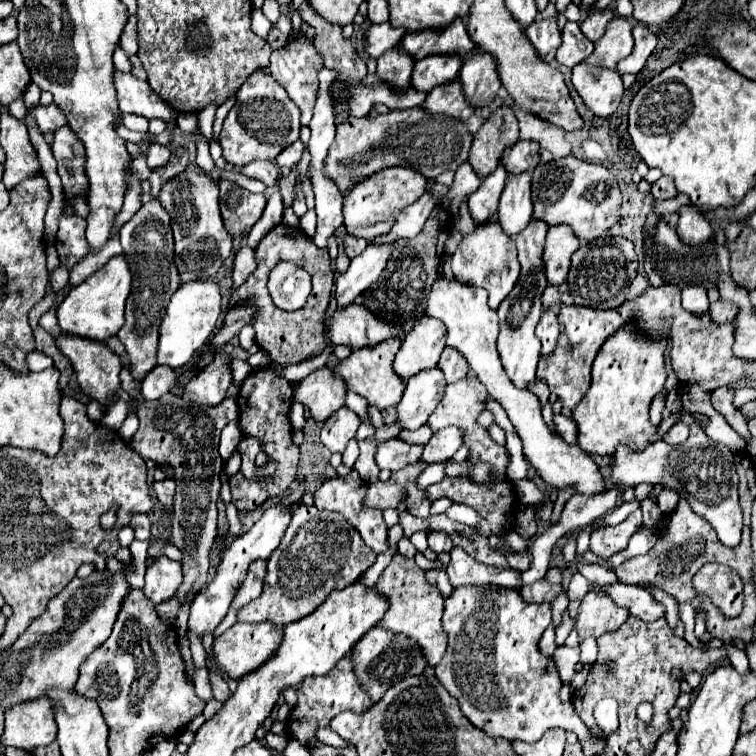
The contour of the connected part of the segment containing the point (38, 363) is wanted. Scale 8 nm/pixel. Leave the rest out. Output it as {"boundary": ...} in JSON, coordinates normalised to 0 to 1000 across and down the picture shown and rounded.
{"boundary":[[[48,463],[36,470],[34,479],[38,489],[45,492],[57,491],[70,483],[70,478],[66,472]]]}

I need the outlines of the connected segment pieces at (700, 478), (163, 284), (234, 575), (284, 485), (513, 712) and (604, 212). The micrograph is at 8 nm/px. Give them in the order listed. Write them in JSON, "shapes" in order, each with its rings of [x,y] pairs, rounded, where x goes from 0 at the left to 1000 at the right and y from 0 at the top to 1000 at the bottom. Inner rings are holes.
{"shapes":[[[[915,565],[913,578],[902,591],[886,591],[876,581],[860,586],[852,597],[828,597],[828,591],[817,591],[815,602],[810,602],[810,623],[807,636],[815,644],[841,644],[849,639],[870,639],[878,647],[894,647],[894,652],[913,665],[950,705],[950,713],[974,724],[979,718],[981,705],[981,679],[976,668],[976,628],[971,620],[968,597],[942,583],[926,565]]],[[[198,263],[193,271],[188,271],[185,279],[159,303],[159,319],[175,361],[175,385],[167,398],[167,427],[156,438],[156,446],[167,456],[167,467],[175,480],[175,499],[188,504],[190,496],[206,483],[209,433],[214,427],[225,390],[241,380],[230,351],[225,287],[209,263]]],[[[384,652],[378,657],[373,657],[373,663],[362,671],[357,671],[336,694],[331,702],[315,708],[304,721],[299,721],[291,731],[291,742],[288,742],[288,750],[283,755],[283,763],[280,769],[270,776],[270,782],[265,782],[254,798],[254,806],[251,806],[251,821],[249,821],[249,829],[254,837],[259,840],[270,840],[270,837],[280,837],[288,824],[299,816],[302,806],[304,806],[304,798],[310,795],[317,774],[323,771],[325,761],[328,761],[328,753],[336,742],[341,739],[354,739],[357,731],[370,721],[370,713],[384,692],[384,679],[381,679],[381,671],[384,668],[394,668],[399,665],[399,652]]],[[[349,485],[339,493],[331,493],[331,499],[320,507],[315,536],[317,536],[317,554],[315,554],[317,570],[323,575],[336,575],[344,583],[349,583],[349,597],[354,599],[354,607],[368,612],[368,620],[362,623],[362,628],[341,639],[328,639],[320,631],[320,626],[312,626],[310,631],[304,631],[304,649],[307,649],[310,668],[315,671],[315,676],[331,676],[347,668],[354,657],[373,655],[392,634],[397,594],[386,589],[386,562],[381,557],[381,544],[386,536],[386,509],[378,501],[362,496],[357,485]],[[323,546],[331,546],[331,552],[325,552]]],[[[616,774],[616,776],[603,776],[598,787],[587,795],[587,803],[590,806],[585,816],[585,832],[593,840],[593,858],[587,864],[587,872],[577,880],[574,893],[593,911],[593,917],[606,925],[611,943],[622,951],[624,959],[630,959],[648,975],[667,975],[672,980],[688,978],[696,983],[712,980],[722,970],[722,964],[743,962],[765,972],[775,999],[788,999],[796,993],[799,983],[780,972],[778,962],[767,954],[759,935],[746,933],[741,927],[738,917],[743,901],[738,896],[735,880],[730,869],[717,866],[712,858],[712,848],[730,819],[728,798],[714,798],[714,800],[693,798],[683,779],[653,776],[653,774],[640,774],[640,776]]],[[[746,208],[714,216],[704,229],[706,290],[725,298],[751,298],[762,313],[788,316],[820,290],[820,250],[815,234],[791,216],[775,216],[762,208]]]]}

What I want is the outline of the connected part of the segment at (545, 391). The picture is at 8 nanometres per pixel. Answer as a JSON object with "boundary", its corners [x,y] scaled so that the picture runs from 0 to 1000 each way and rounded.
{"boundary":[[[712,501],[709,507],[704,507],[704,509],[701,509],[701,517],[712,522],[712,528],[714,528],[714,533],[717,533],[717,536],[722,536],[722,533],[725,533],[728,515],[725,515],[725,509],[722,509],[720,504],[714,504],[714,501]]]}

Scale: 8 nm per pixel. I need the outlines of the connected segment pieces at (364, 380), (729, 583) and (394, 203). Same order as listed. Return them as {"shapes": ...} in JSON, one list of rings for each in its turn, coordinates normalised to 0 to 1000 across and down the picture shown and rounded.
{"shapes":[[[[513,448],[511,454],[500,454],[497,459],[468,462],[463,467],[463,472],[458,472],[452,480],[447,480],[442,485],[442,493],[458,504],[463,517],[481,525],[489,536],[500,538],[503,544],[513,541],[513,538],[529,533],[534,512],[537,512],[534,504],[519,488],[519,478],[521,478],[521,470],[526,467],[526,462],[529,462],[529,448]]],[[[937,745],[931,747],[915,769],[918,779],[923,784],[931,784],[939,790],[944,803],[950,803],[958,816],[976,815],[983,806],[983,771],[966,750],[958,750],[952,745]]],[[[519,221],[508,224],[503,229],[489,231],[479,242],[474,242],[468,250],[463,250],[455,261],[455,300],[463,311],[479,313],[484,319],[492,319],[500,311],[513,308],[524,287],[532,276],[545,271],[566,247],[566,239],[561,231],[537,224],[537,221]]]]}

